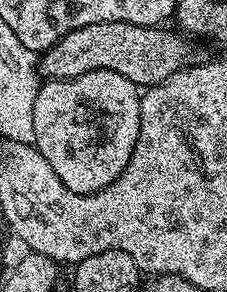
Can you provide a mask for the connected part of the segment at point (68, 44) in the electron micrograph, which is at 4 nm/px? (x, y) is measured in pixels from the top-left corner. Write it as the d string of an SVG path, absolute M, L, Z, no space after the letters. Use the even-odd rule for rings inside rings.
M124 22L85 24L85 28L77 28L61 36L57 44L42 51L37 70L44 79L52 82L85 76L85 72L94 70L108 70L125 76L137 87L150 88L169 80L186 66L198 66L199 63L208 61L206 45L174 29L163 29L167 28L162 25L142 26Z

